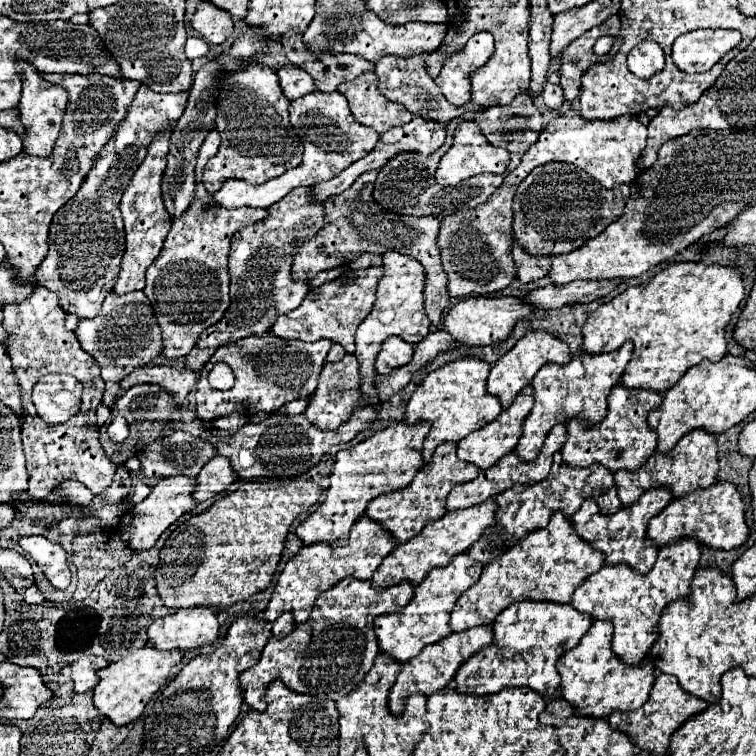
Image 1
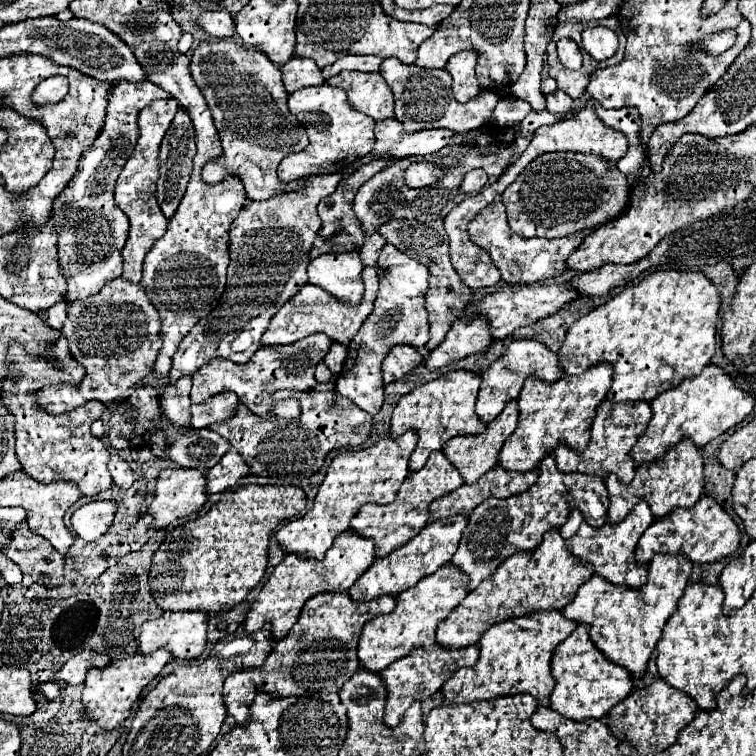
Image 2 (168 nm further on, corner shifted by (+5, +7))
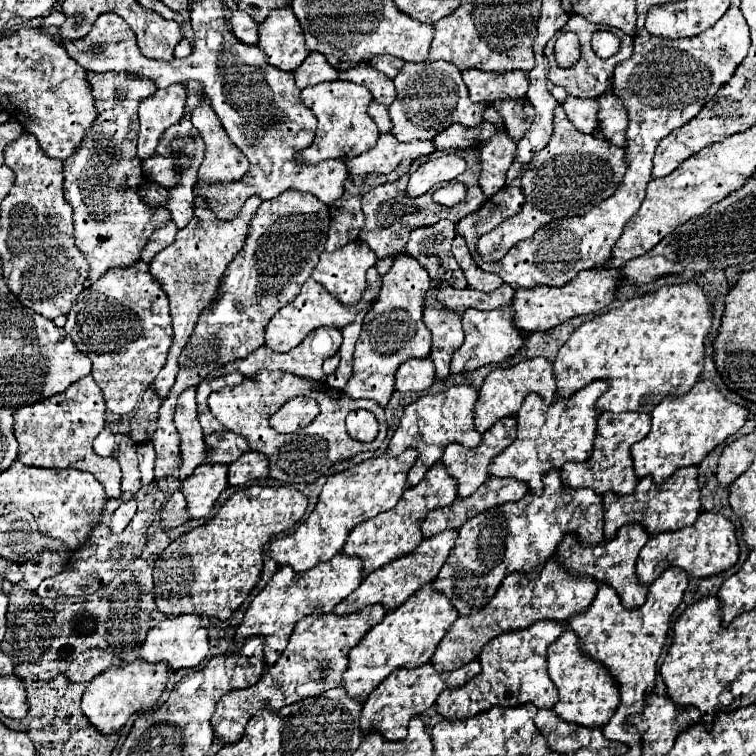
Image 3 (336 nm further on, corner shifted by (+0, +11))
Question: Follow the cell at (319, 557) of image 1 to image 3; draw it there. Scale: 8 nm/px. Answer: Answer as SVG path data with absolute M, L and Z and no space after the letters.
M336 553L330 561L318 563L306 573L294 573L288 565L280 567L276 575L268 581L268 585L254 597L250 607L244 613L240 627L236 629L236 645L242 647L244 639L252 635L264 637L264 659L266 663L276 663L288 639L292 635L294 625L314 609L332 611L344 597L348 597L364 579L362 559L360 557L344 557L344 553Z

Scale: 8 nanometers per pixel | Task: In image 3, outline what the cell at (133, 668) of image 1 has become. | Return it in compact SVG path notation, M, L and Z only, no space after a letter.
M136 659L122 667L110 667L86 685L86 691L82 695L82 711L100 733L116 733L134 713L146 711L158 701L160 693L166 687L168 673L170 671L166 665L148 663L142 659Z

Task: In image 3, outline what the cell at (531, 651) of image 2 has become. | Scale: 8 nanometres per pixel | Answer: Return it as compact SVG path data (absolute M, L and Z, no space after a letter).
M536 621L530 625L530 629L506 631L490 639L480 651L482 671L478 677L472 677L458 689L444 689L436 701L438 713L446 719L466 719L470 715L488 711L494 705L510 707L522 703L534 703L538 709L552 709L558 701L558 691L546 671L546 651L550 643L554 643L556 637L568 629L568 623L562 621Z

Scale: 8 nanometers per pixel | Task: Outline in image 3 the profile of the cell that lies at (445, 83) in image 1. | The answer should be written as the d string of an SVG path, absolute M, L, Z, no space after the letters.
M466 69L462 71L464 83L470 91L472 101L488 101L494 103L496 99L518 99L526 97L528 79L524 71L510 71L506 75L480 71L480 69Z

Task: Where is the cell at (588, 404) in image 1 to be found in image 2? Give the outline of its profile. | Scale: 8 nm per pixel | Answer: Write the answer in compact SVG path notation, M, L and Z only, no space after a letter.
M595 365L577 377L561 377L553 385L545 385L537 377L529 377L519 395L519 425L515 433L505 441L499 451L499 465L507 471L535 471L543 457L547 457L555 447L567 445L581 453L591 435L591 421L595 417L597 405L605 399L611 385L613 369L609 365Z

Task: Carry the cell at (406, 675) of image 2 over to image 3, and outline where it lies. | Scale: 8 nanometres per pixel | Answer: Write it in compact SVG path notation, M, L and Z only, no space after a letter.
M478 659L466 663L460 669L454 669L450 673L438 673L432 667L432 663L426 663L418 669L394 669L394 673L390 673L390 677L386 677L386 681L382 681L382 685L378 685L378 689L374 689L374 693L370 693L370 697L366 699L362 717L360 717L360 729L362 731L376 729L388 741L404 739L410 717L424 713L430 705L434 705L434 701L442 693L442 689L452 689L452 687L464 685L470 677L478 675L480 669L482 669L482 665Z

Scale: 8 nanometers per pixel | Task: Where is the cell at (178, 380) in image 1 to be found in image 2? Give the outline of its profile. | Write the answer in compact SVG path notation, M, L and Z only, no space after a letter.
M181 377L177 385L167 385L165 393L161 397L161 409L165 417L179 429L191 427L191 377Z

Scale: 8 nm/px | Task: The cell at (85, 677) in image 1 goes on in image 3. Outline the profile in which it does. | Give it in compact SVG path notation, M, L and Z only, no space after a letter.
M88 649L84 653L80 653L68 667L68 671L64 673L70 681L76 683L88 683L90 679L94 679L96 675L104 673L108 667L112 667L112 655L102 651L102 649Z

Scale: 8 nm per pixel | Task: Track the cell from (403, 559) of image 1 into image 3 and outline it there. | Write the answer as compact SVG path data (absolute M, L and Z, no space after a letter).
M446 529L434 537L428 537L424 539L412 553L400 557L400 559L394 559L392 563L368 573L364 577L364 581L360 583L360 587L356 591L352 591L344 601L340 601L334 609L334 613L340 613L340 615L348 615L348 613L354 613L354 611L360 611L364 609L366 605L374 605L374 603L382 603L388 611L400 607L414 591L418 591L424 583L428 581L434 581L436 575L440 573L442 565L446 563L446 557L450 555L450 549L454 547L454 541L458 539L458 529Z

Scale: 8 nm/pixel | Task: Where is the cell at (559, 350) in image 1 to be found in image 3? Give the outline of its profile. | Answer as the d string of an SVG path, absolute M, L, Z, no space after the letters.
M534 357L534 359L526 359L520 361L512 367L498 367L494 369L486 379L484 385L478 391L478 401L474 407L474 427L476 431L484 433L488 431L498 419L508 417L508 415L516 415L518 409L522 407L522 401L528 393L538 393L544 397L544 401L552 403L556 399L556 381L554 381L554 369L552 369L552 361L546 357Z

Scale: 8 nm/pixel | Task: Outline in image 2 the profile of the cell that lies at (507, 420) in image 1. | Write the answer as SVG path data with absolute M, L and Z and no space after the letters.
M509 401L509 405L505 405L505 409L487 425L487 429L477 435L477 437L453 437L449 443L443 445L443 453L449 459L449 463L453 467L457 467L457 471L461 473L463 481L467 485L475 483L481 475L485 475L489 469L493 469L497 465L497 455L505 443L505 439L515 431L517 427L517 401Z

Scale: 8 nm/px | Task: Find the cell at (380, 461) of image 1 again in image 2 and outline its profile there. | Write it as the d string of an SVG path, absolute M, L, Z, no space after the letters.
M409 431L397 439L381 439L373 447L359 451L339 451L331 461L323 483L319 485L313 509L301 519L285 523L275 539L285 553L295 553L297 557L323 559L325 551L333 545L335 537L349 529L349 521L359 513L365 503L387 505L395 499L401 483L409 475L409 457L417 445L417 433Z

